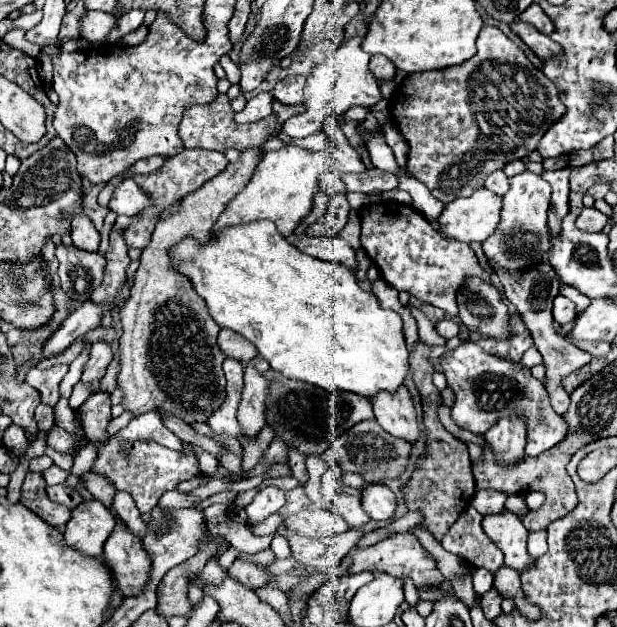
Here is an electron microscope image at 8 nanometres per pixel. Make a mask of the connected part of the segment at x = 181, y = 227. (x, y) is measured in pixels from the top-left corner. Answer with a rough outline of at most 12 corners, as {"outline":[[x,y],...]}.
{"outline":[[264,147],[156,223],[120,307],[124,411],[206,423],[220,327],[170,251],[206,243]]}

